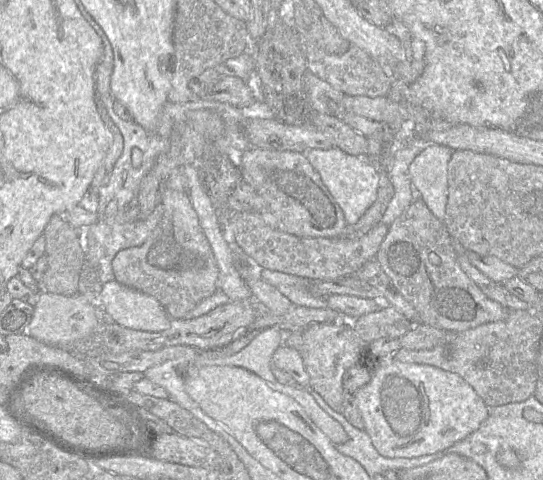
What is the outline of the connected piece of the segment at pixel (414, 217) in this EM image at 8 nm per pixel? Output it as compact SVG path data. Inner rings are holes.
M414 200L389 226L375 258L397 291L415 308L421 324L445 331L462 332L485 323L504 320L511 312L500 303L488 298L461 269L453 246L453 238L444 222L437 219L420 200Z

